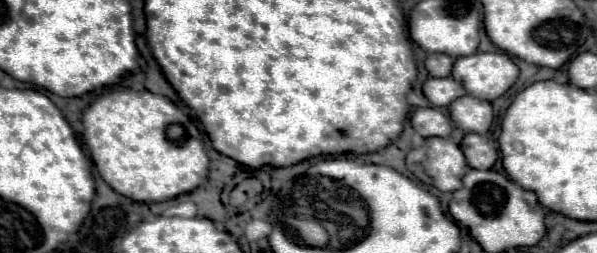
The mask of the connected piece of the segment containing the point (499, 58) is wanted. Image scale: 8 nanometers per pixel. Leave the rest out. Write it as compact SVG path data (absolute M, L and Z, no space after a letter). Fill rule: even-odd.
M475 52L455 60L453 80L457 80L473 98L495 100L517 80L519 68L503 52Z

